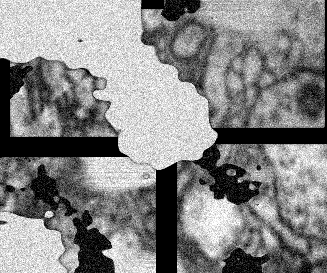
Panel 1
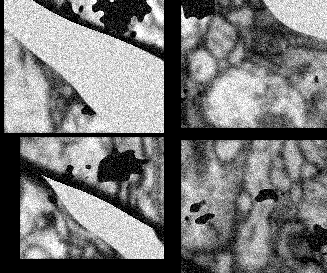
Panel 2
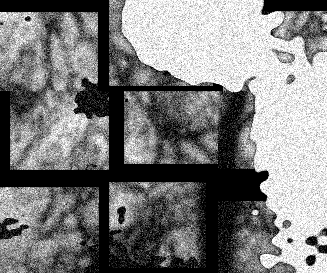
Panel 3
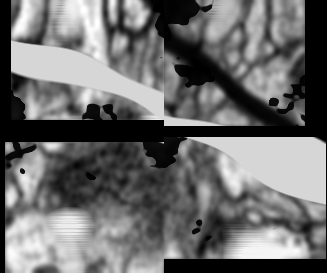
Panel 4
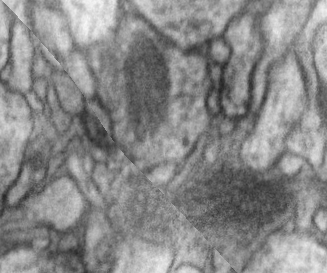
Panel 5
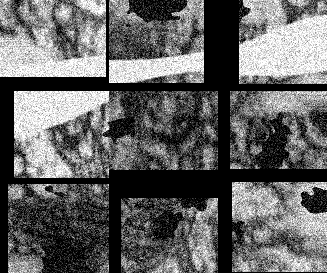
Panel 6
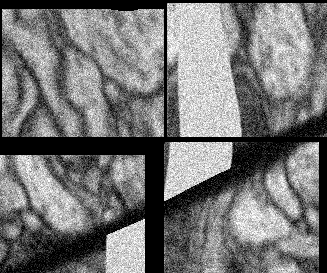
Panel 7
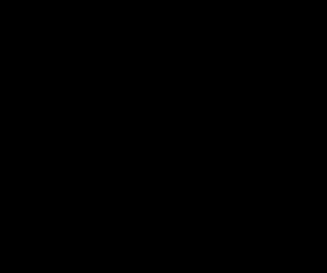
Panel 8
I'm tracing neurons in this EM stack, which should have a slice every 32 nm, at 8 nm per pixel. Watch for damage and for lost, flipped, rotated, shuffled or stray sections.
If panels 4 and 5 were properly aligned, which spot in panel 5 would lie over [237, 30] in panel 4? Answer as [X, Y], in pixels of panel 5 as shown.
[38, 56]

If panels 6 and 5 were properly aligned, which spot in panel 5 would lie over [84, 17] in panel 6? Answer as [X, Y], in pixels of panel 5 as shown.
[200, 49]

